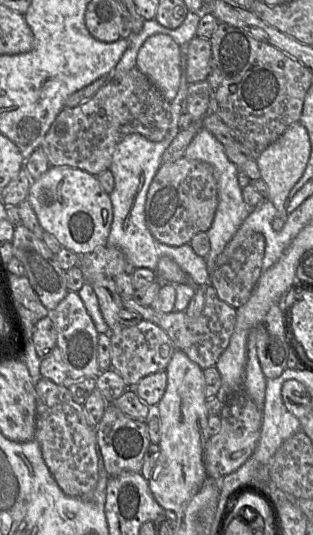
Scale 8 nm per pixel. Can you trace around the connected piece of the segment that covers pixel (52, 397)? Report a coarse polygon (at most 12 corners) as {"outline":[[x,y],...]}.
{"outline":[[68,384],[34,385],[43,459],[63,493],[99,480],[96,428]]}

